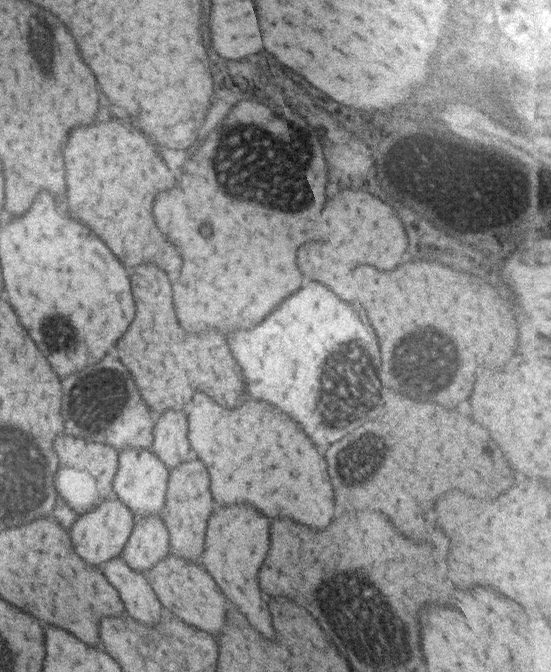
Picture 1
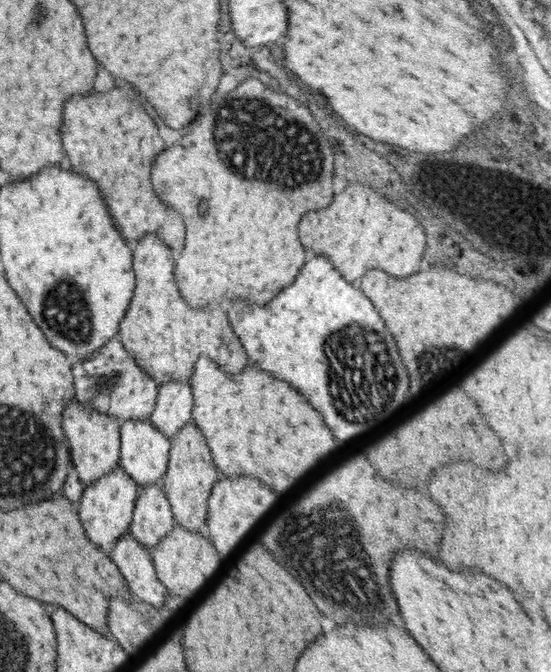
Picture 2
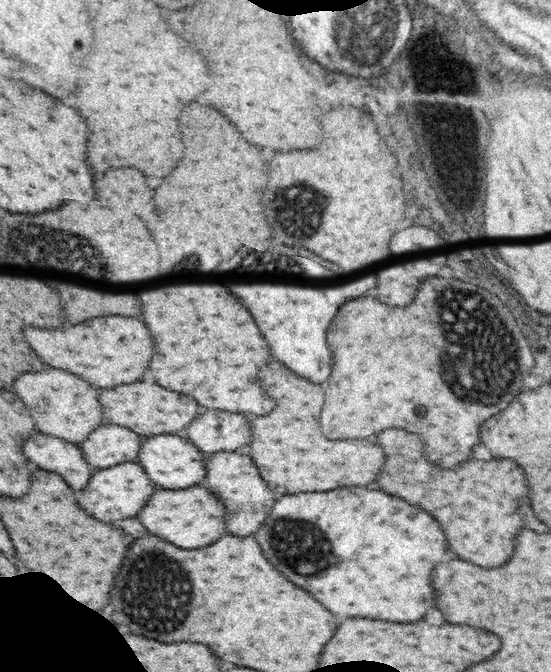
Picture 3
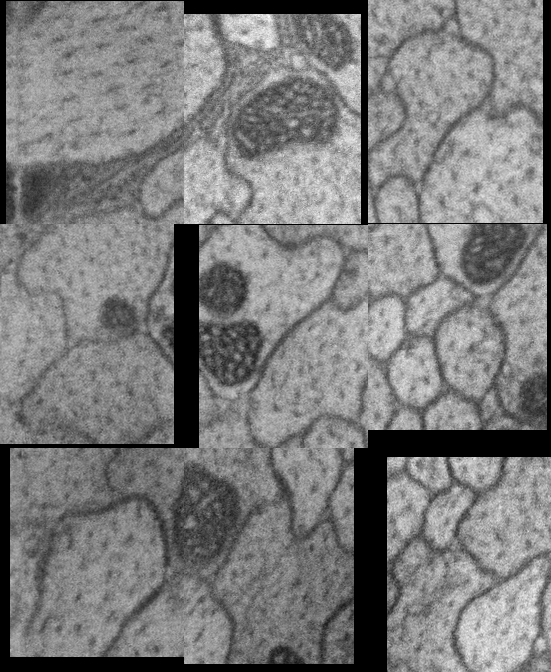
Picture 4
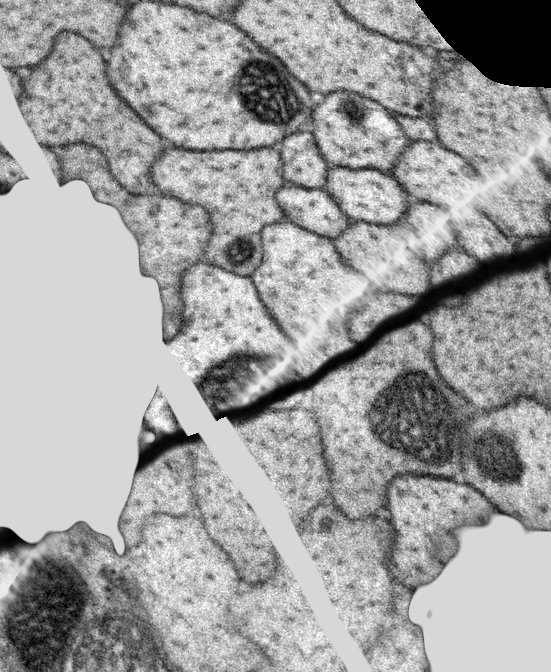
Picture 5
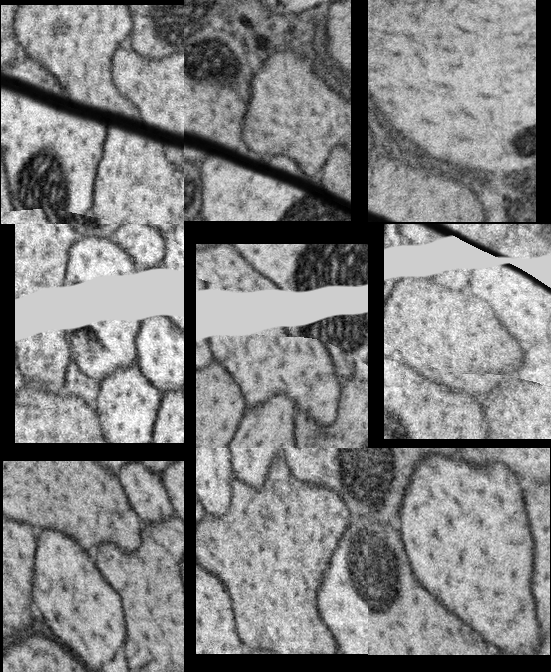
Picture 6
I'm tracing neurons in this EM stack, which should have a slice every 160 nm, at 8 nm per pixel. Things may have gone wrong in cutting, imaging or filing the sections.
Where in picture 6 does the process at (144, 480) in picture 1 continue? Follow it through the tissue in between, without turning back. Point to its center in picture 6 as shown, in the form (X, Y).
(163, 352)

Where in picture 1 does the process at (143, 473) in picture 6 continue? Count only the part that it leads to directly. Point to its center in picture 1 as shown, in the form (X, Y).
(140, 603)

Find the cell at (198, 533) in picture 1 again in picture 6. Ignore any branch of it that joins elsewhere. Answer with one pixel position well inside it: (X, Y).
(214, 411)

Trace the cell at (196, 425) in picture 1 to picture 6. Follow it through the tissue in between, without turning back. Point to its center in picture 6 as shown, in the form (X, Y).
(270, 352)

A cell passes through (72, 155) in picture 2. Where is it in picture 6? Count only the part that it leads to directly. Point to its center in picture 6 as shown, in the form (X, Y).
(74, 32)

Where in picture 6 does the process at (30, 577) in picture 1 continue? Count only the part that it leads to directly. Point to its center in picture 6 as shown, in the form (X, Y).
(44, 476)

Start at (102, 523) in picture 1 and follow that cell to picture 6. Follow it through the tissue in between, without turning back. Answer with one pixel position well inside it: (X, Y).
(128, 405)

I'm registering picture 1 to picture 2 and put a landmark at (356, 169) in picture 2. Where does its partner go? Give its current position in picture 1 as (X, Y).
(346, 151)

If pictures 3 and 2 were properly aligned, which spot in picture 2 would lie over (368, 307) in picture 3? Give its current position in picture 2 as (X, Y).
(296, 238)

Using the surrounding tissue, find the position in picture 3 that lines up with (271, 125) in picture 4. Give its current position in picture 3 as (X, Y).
(486, 335)

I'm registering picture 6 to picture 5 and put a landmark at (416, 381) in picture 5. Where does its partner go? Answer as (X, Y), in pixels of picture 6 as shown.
(339, 483)

